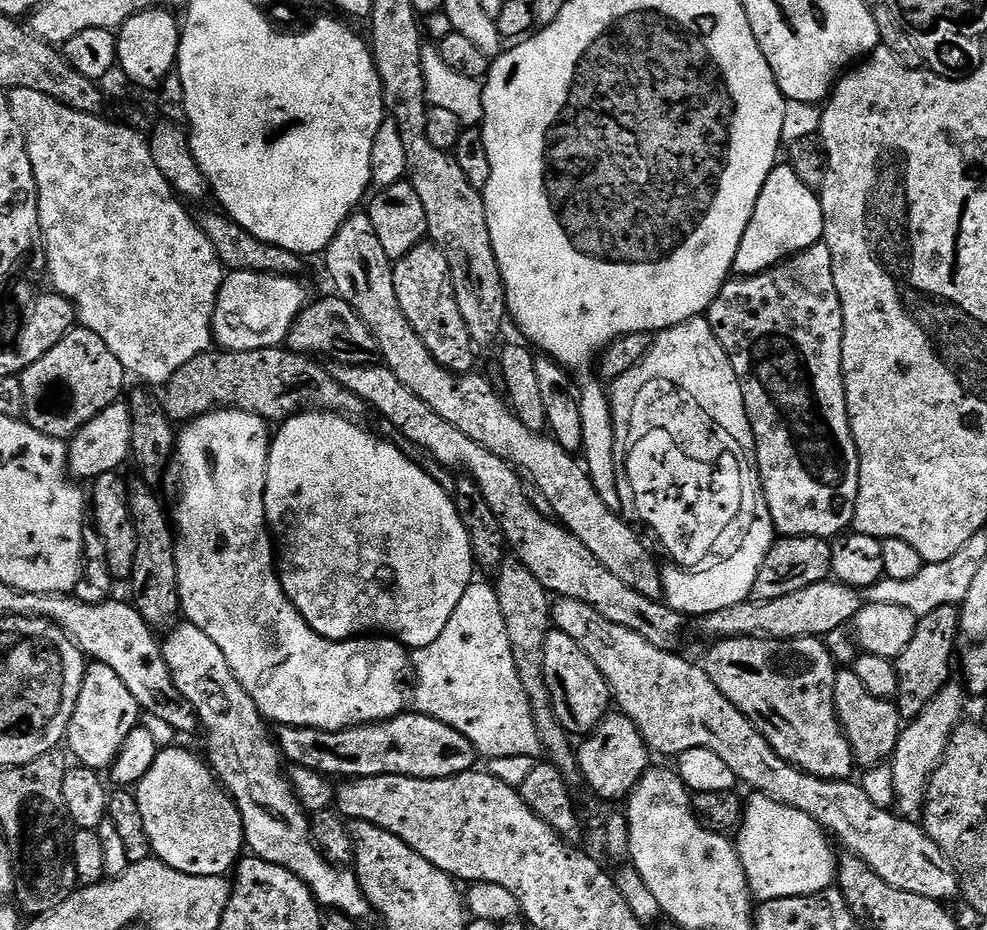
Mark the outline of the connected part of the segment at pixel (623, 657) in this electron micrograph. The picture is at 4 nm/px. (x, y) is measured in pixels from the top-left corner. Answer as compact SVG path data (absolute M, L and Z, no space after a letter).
M561 596L552 604L552 623L559 631L570 634L570 638L574 638L574 642L578 642L581 650L588 655L590 662L598 666L602 678L606 678L608 689L612 692L615 707L636 723L636 729L653 753L661 752L664 756L678 758L686 750L714 750L714 754L718 754L718 758L722 758L722 762L726 762L726 766L734 770L741 785L749 784L756 788L752 790L757 793L774 798L786 806L794 806L794 810L802 810L802 814L810 814L810 818L814 818L814 822L818 822L829 837L835 838L838 844L840 839L845 853L862 858L862 862L866 862L866 866L870 866L870 870L874 870L874 874L878 874L882 882L898 890L906 890L906 894L922 894L922 898L934 898L941 902L948 902L955 892L957 895L961 891L956 869L919 823L895 811L876 806L866 790L859 783L852 784L851 779L823 780L811 776L809 772L801 772L796 765L786 762L773 750L770 742L762 738L762 734L748 721L746 714L742 714L742 710L738 710L738 706L734 706L734 702L730 702L726 694L722 694L722 690L718 690L718 686L710 682L699 663L691 664L686 657L676 652L658 650L658 646L646 642L642 634L634 634L634 630L626 630L626 626L610 622L610 618L602 618L602 614L594 610L594 606L574 598Z

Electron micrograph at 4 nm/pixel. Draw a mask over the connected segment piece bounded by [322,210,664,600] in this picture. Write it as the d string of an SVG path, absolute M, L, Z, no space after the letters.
M357 210L348 217L338 234L334 234L322 259L336 287L333 288L335 295L342 297L360 315L362 322L366 322L370 334L378 338L383 367L388 368L394 378L406 386L406 390L418 394L418 398L422 398L438 418L446 418L446 422L462 430L470 442L478 442L478 446L490 450L490 454L508 461L527 477L531 487L542 490L550 506L554 506L555 519L574 534L574 538L578 538L578 542L582 542L582 546L586 546L586 550L590 550L590 554L594 554L594 558L598 558L614 578L626 582L630 590L646 594L646 598L660 600L664 595L661 565L656 565L643 538L607 504L609 501L600 496L598 490L594 490L583 463L551 435L522 426L507 399L492 389L486 377L451 372L446 370L446 366L438 366L438 362L434 362L422 338L414 334L414 326L406 322L402 306L398 306L392 273L394 262L386 250L382 250L382 242L378 242L378 233L374 231L367 211Z

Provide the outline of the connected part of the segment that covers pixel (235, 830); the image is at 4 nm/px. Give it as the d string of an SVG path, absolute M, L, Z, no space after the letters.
M161 747L157 751L154 766L134 788L155 859L195 876L227 877L235 869L246 848L244 823L218 776L217 780L194 753L184 748Z

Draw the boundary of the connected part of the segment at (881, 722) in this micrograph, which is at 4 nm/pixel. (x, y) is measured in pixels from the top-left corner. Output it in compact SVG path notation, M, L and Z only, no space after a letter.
M840 670L837 671L836 681L834 682L834 706L836 707L836 716L840 719L840 729L850 742L852 756L861 769L876 768L885 762L891 761L902 731L900 711L897 710L893 701L874 698L874 694L870 694L870 690L866 690L865 684L858 679L855 670Z

